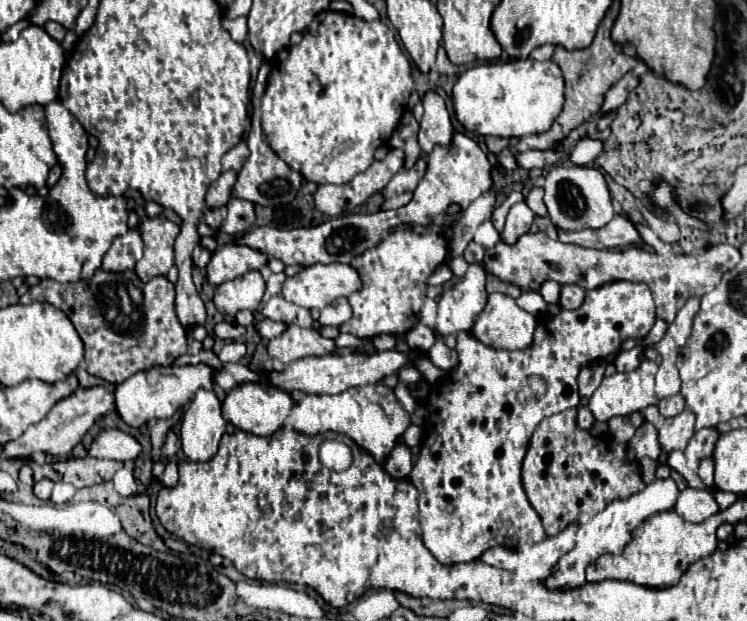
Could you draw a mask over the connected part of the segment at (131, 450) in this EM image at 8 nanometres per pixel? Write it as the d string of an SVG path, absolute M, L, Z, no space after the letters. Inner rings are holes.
M103 430L89 448L89 456L117 460L117 462L135 460L139 454L141 454L141 444L133 436L121 430Z

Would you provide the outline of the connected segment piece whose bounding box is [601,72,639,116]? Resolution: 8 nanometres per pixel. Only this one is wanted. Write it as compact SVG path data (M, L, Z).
M629 72L629 74L625 74L615 86L611 86L609 90L607 90L607 94L605 94L605 100L603 100L603 108L601 108L601 116L603 114L609 114L609 112L613 112L613 110L617 110L623 102L625 102L625 98L627 98L627 94L637 86L637 76L633 74L633 72Z

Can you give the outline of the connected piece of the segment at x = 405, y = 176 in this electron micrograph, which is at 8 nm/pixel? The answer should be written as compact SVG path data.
M421 156L419 162L411 170L399 170L391 178L391 182L387 184L383 196L391 198L391 196L397 196L397 194L403 194L403 192L411 192L419 184L423 174L425 174L425 162L423 162L423 156Z

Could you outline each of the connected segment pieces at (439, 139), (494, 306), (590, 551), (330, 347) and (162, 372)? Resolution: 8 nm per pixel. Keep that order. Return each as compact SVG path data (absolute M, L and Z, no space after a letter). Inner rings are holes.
M427 92L423 96L423 108L425 108L425 114L419 122L421 124L419 146L423 152L429 154L435 146L449 146L455 136L455 128L445 108L445 102L439 94Z
M489 294L485 310L475 320L471 334L497 350L523 350L533 344L537 320L521 310L507 294Z
M667 478L667 480L651 482L643 492L633 494L627 500L613 500L603 512L599 512L589 524L585 524L581 528L581 534L579 534L573 550L569 550L567 554L563 554L559 558L557 568L543 580L543 584L551 590L575 590L575 588L581 588L583 584L587 584L587 580L585 580L587 566L591 566L603 554L619 556L623 552L625 544L629 542L633 528L657 512L671 510L675 506L677 494L679 494L679 490L677 490L675 482L671 478Z
M291 324L287 326L287 330L281 336L269 342L267 350L271 358L277 358L283 364L289 364L305 356L335 354L337 346L333 340L323 338L315 328L299 328Z
M187 364L187 366L155 366L151 370L145 372L137 372L133 376L129 376L125 382L121 382L115 390L115 404L117 404L117 412L119 416L129 424L129 426L143 426L147 424L151 418L171 418L175 414L175 410L185 408L193 394L199 388L207 388L213 390L215 384L215 370L207 364Z

